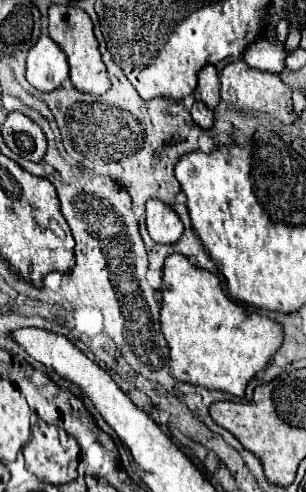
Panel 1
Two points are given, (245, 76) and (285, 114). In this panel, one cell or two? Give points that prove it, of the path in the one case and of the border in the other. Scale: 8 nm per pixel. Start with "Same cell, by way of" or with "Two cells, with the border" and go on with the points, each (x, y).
Same cell, by way of (262, 92)

